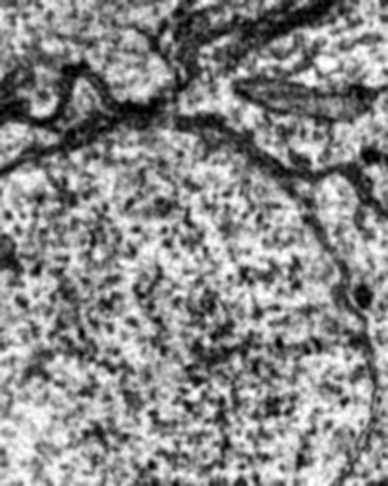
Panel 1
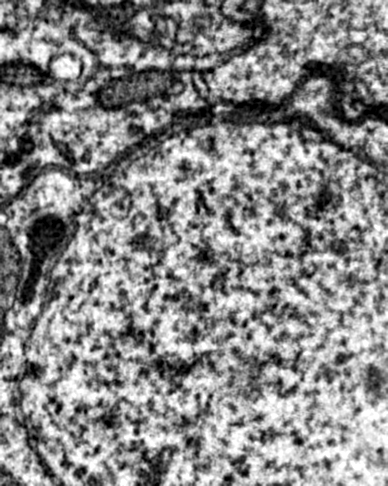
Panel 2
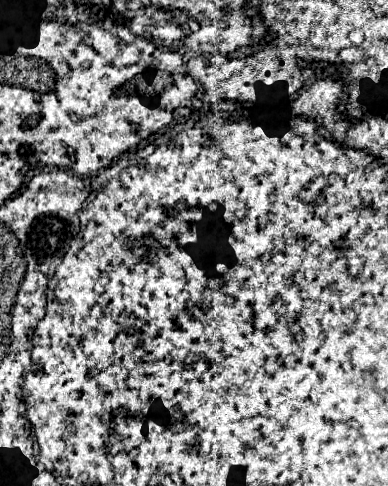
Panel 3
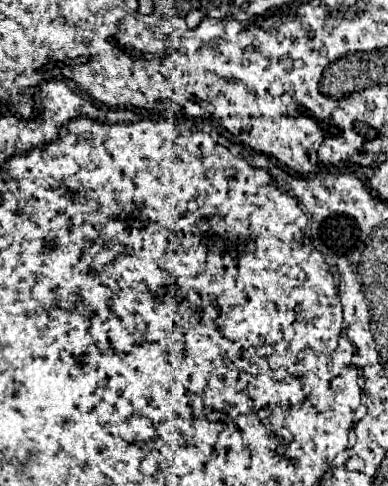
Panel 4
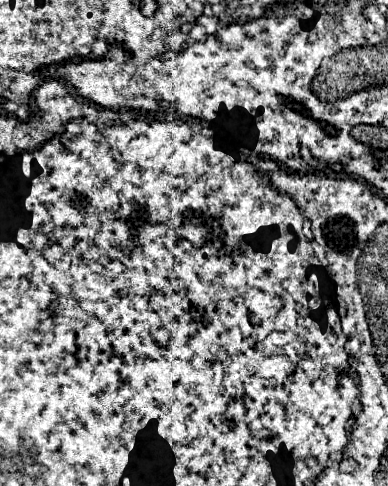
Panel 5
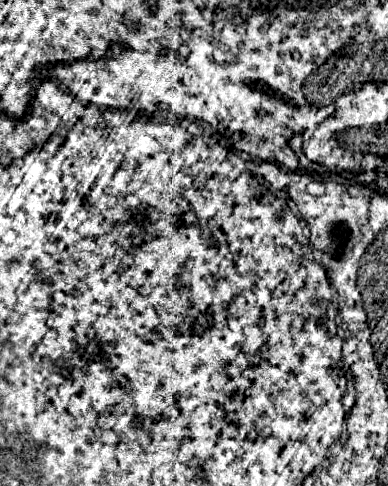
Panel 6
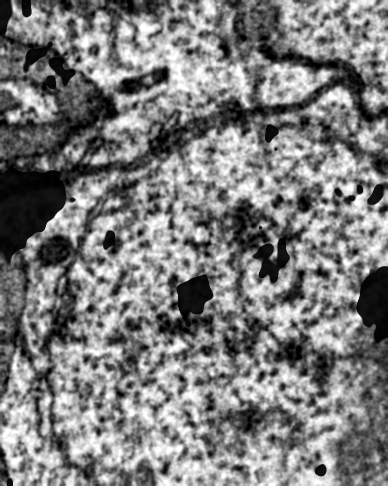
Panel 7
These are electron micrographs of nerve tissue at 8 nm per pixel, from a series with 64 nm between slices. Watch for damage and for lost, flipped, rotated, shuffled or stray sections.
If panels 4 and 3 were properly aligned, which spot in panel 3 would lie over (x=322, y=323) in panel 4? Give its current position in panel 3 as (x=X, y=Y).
(x=65, y=323)

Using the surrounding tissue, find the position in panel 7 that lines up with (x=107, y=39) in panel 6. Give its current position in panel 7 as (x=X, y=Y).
(x=280, y=39)

